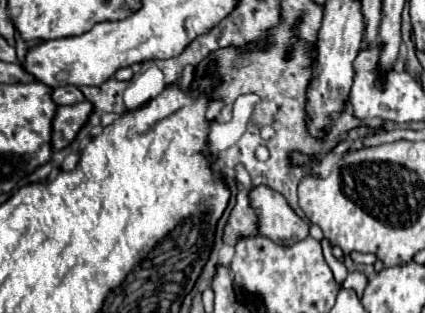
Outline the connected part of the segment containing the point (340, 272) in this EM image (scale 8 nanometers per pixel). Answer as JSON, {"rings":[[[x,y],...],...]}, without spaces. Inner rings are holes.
{"rings":[[[321,241],[321,249],[323,249],[323,257],[325,257],[327,265],[331,267],[333,275],[335,275],[335,281],[341,285],[343,279],[347,277],[347,269],[345,269],[345,265],[339,263],[339,261],[333,257],[333,253],[331,253],[331,243],[329,243],[329,241]]]}

